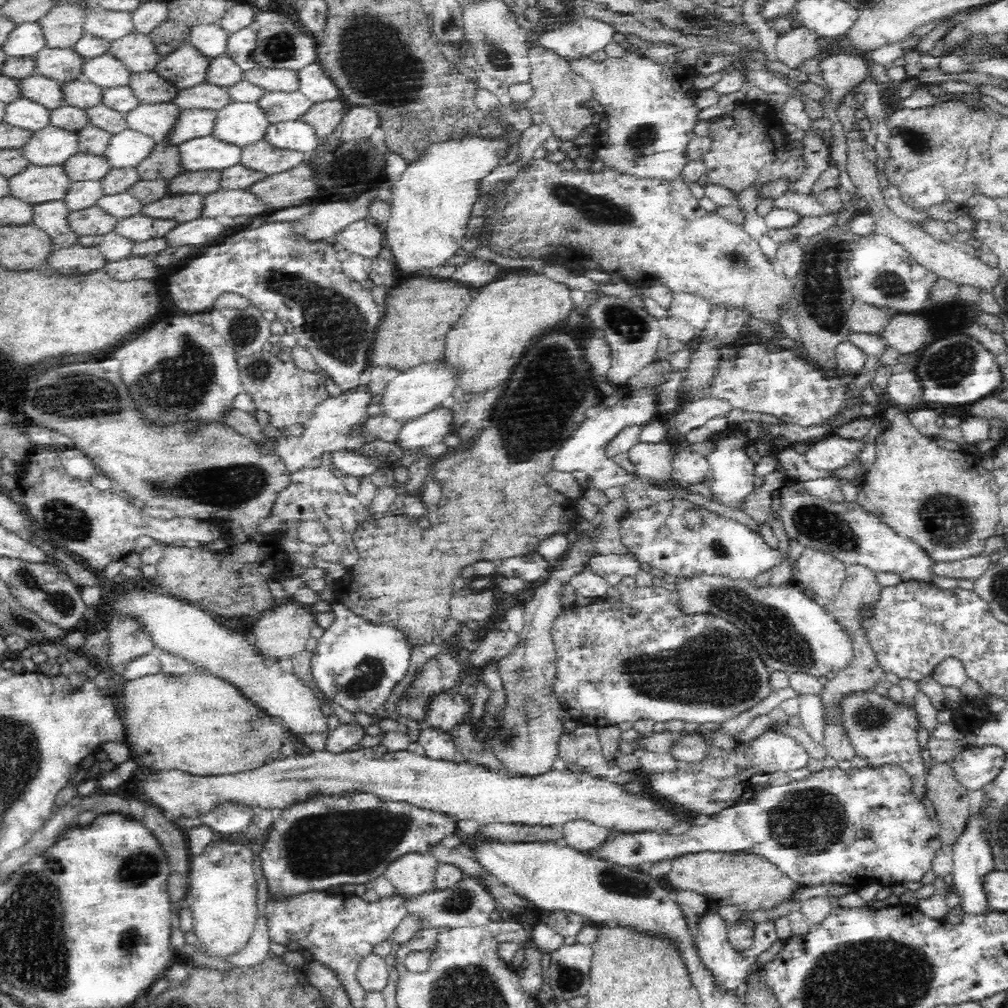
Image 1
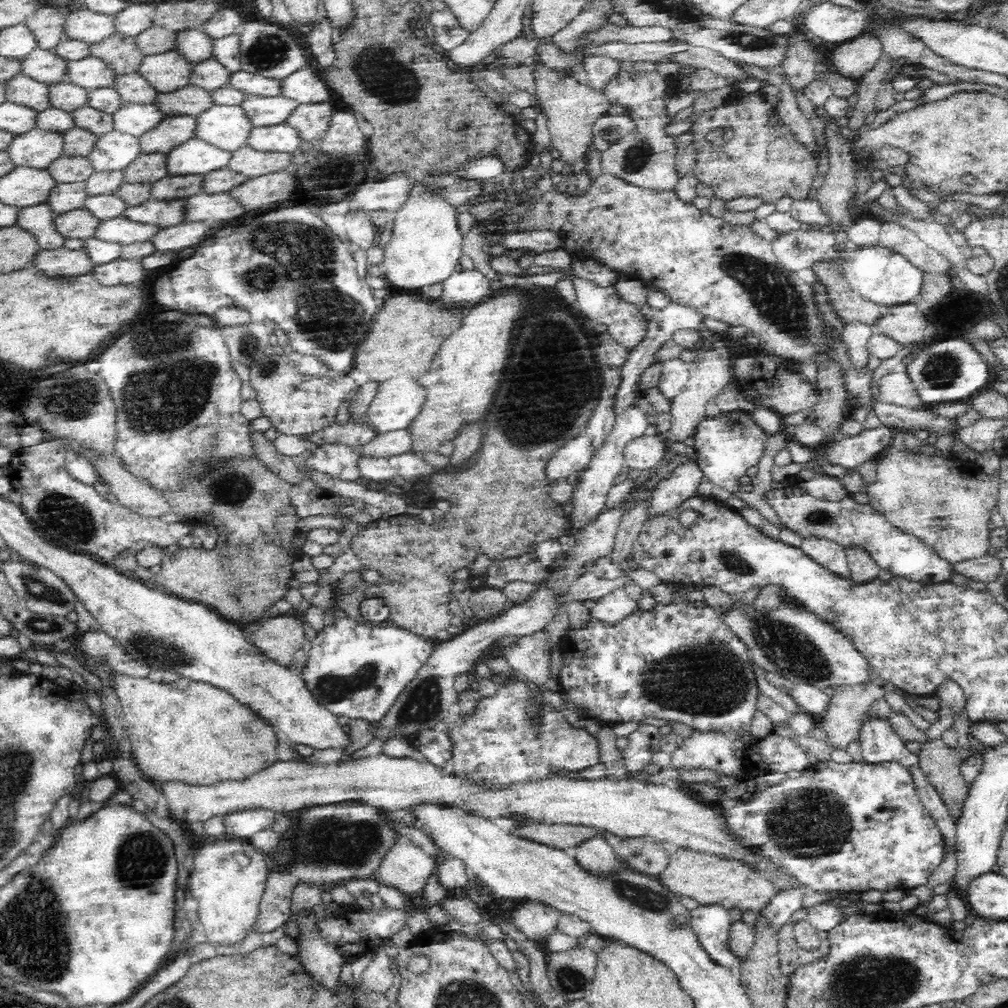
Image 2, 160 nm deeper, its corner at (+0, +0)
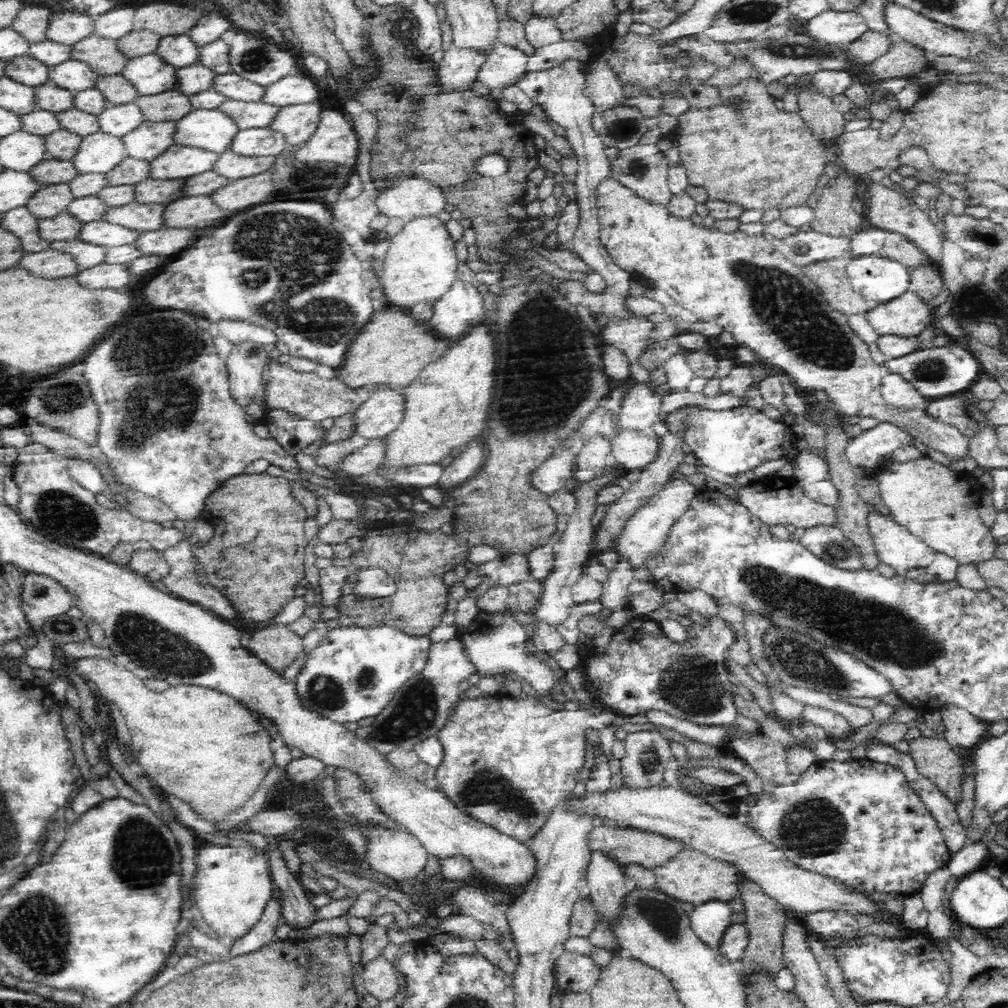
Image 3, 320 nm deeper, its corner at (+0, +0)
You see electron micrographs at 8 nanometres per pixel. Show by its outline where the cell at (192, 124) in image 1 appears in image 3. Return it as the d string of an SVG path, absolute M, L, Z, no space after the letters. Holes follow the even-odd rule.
M145 121L137 130L123 138L128 156L145 161L153 161L164 154L175 142L177 122Z

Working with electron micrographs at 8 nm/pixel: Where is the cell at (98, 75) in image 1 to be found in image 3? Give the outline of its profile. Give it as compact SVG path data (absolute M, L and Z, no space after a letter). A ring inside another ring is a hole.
M70 59L51 68L50 83L77 92L94 88L99 75L81 60Z

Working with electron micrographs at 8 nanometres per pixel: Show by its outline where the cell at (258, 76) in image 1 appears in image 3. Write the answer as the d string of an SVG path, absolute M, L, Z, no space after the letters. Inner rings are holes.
M236 73L217 75L211 88L222 91L228 99L244 102L260 102L266 92L264 85L252 82Z

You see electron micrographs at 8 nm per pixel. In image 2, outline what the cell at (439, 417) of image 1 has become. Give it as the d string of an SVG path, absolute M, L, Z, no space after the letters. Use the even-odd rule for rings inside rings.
M408 427L379 433L372 442L360 447L362 455L391 457L410 453L412 446L414 446L414 435L412 429Z

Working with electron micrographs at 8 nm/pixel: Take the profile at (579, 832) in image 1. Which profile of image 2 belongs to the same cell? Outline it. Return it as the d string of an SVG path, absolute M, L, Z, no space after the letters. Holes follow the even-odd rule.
M596 833L591 837L585 838L575 846L576 860L584 869L592 873L602 873L607 875L612 871L621 868L623 863L618 861L614 855L614 848L604 837L604 833Z

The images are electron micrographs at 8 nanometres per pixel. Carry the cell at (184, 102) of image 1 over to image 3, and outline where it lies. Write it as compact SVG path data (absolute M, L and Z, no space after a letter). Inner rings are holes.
M174 88L168 92L153 95L140 95L134 104L142 108L148 122L178 122L194 110L192 95Z

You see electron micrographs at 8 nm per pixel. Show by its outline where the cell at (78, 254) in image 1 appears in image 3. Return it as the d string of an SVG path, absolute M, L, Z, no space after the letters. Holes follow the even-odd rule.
M52 248L42 252L26 252L19 266L30 271L34 276L42 276L46 279L76 276L81 271L74 256Z

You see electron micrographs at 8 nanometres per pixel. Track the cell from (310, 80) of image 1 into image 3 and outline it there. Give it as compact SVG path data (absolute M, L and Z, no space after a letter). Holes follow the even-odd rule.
M308 74L286 76L266 87L263 100L280 106L316 103L320 96L318 82Z

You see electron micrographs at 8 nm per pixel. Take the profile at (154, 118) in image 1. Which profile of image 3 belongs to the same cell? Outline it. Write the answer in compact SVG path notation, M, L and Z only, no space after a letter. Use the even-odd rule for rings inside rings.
M132 103L109 106L98 114L98 121L100 121L100 130L124 138L137 130L145 119L142 108Z

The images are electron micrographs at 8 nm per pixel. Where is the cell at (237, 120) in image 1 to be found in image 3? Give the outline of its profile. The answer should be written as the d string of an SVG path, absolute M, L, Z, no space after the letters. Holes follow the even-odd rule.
M194 109L177 122L176 144L192 145L221 155L229 151L240 128L222 109Z

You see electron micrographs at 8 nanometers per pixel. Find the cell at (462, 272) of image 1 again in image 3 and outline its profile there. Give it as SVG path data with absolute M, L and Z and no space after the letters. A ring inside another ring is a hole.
M456 280L434 303L430 327L454 342L470 327L478 324L484 314L484 294L473 280Z

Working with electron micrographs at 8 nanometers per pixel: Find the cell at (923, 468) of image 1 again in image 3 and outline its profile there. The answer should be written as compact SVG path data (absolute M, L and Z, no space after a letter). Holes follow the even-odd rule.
M922 456L902 464L893 463L884 472L879 470L875 480L878 482L882 504L888 508L888 517L921 539L932 551L950 556L958 564L976 564L994 557L997 544L978 515L979 501L985 490L978 483L977 474L956 472L928 456Z

